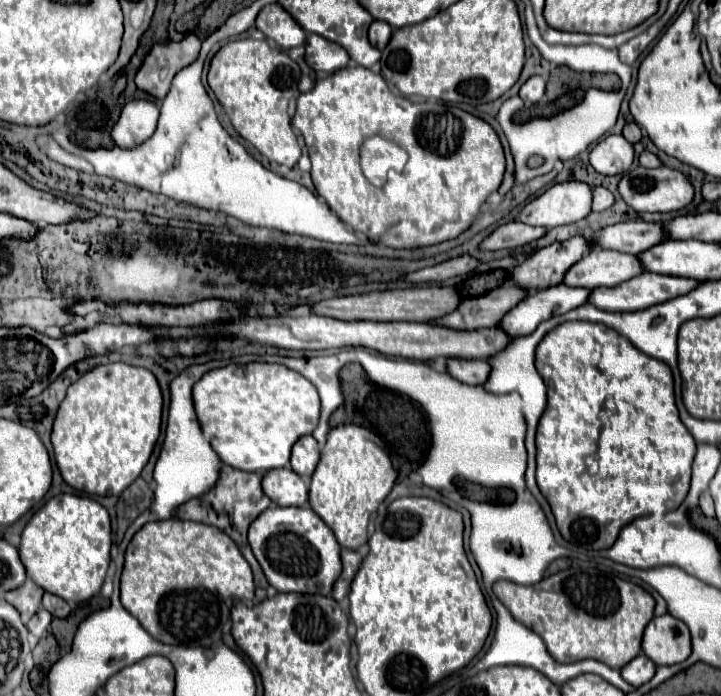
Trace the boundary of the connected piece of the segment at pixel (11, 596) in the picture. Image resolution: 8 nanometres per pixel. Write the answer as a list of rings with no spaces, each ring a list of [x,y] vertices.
[[[27,579],[23,587],[17,587],[15,591],[7,591],[5,601],[11,603],[21,613],[23,623],[27,623],[31,615],[35,615],[35,611],[41,607],[41,595],[43,595],[43,589],[35,585],[31,579]]]

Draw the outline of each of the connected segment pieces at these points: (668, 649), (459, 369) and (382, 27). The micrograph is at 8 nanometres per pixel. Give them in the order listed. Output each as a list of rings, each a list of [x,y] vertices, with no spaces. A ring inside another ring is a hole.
[[[669,613],[653,617],[643,631],[641,651],[657,665],[675,665],[685,661],[691,653],[687,625]]]
[[[447,359],[447,373],[467,385],[483,385],[489,377],[489,363],[483,359]]]
[[[373,21],[369,27],[369,41],[373,47],[377,47],[379,51],[385,49],[385,45],[389,43],[391,37],[391,27],[383,21]]]

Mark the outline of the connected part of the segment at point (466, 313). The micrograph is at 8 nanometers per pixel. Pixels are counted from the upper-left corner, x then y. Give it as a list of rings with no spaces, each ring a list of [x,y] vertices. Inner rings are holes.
[[[503,283],[493,291],[489,291],[487,295],[463,299],[455,311],[429,321],[429,325],[441,325],[455,331],[477,331],[477,329],[495,327],[499,319],[511,307],[515,307],[515,303],[519,303],[525,295],[527,293],[515,287],[513,283]]]

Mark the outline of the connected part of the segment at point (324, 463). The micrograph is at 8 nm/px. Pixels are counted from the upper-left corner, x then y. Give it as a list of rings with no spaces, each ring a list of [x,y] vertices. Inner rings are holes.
[[[339,425],[329,431],[327,443],[321,449],[321,459],[317,463],[317,469],[311,477],[309,485],[309,505],[311,509],[327,523],[327,527],[335,533],[337,541],[345,549],[357,549],[359,545],[367,543],[367,523],[369,515],[379,507],[379,503],[387,497],[395,483],[397,471],[391,465],[391,459],[381,443],[381,439],[359,425]]]

